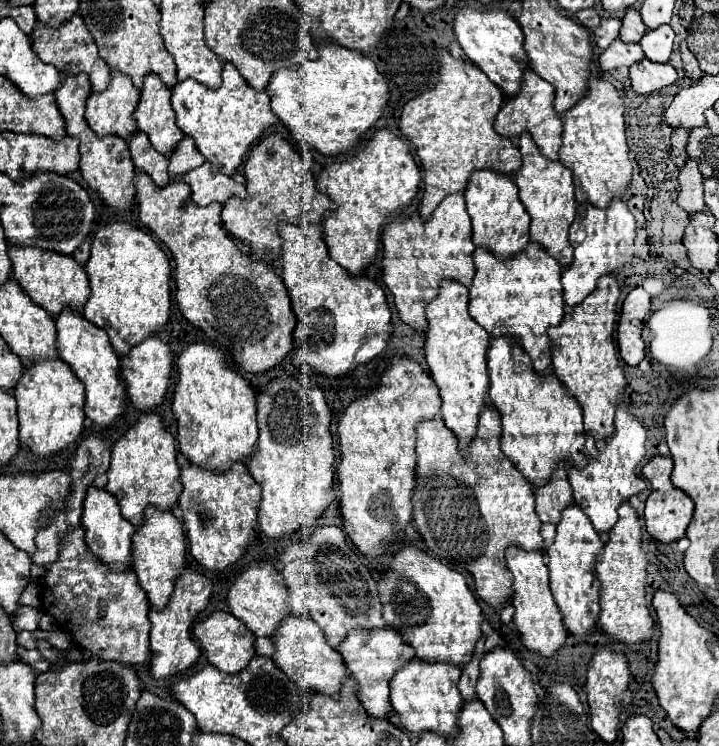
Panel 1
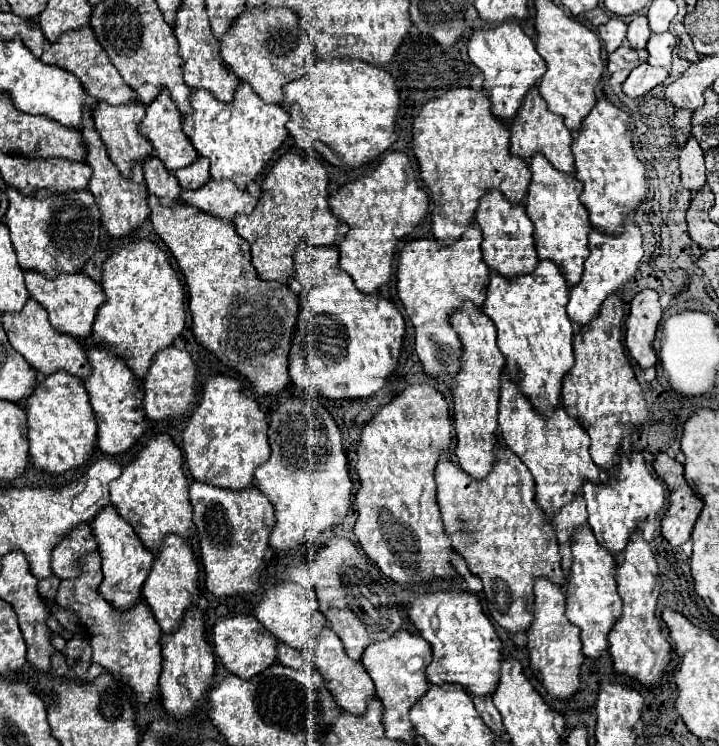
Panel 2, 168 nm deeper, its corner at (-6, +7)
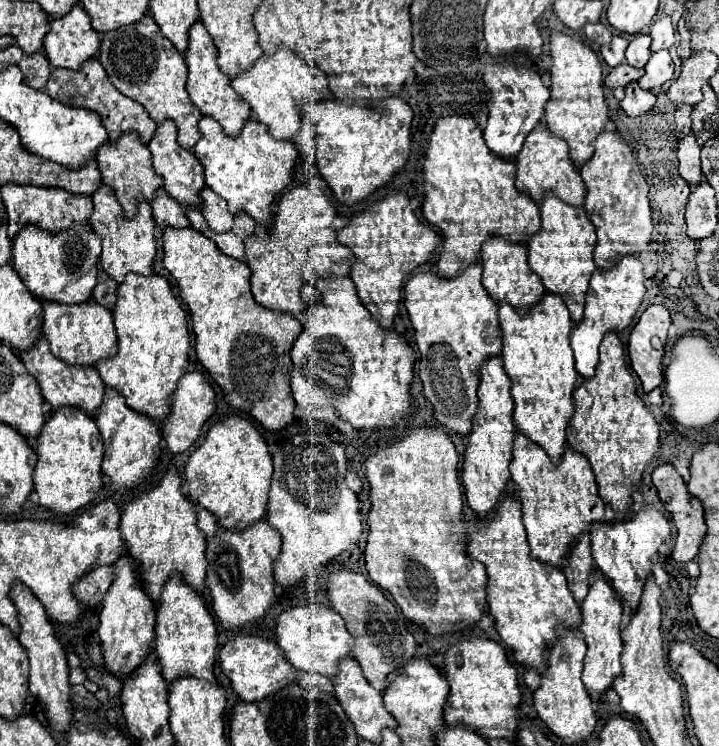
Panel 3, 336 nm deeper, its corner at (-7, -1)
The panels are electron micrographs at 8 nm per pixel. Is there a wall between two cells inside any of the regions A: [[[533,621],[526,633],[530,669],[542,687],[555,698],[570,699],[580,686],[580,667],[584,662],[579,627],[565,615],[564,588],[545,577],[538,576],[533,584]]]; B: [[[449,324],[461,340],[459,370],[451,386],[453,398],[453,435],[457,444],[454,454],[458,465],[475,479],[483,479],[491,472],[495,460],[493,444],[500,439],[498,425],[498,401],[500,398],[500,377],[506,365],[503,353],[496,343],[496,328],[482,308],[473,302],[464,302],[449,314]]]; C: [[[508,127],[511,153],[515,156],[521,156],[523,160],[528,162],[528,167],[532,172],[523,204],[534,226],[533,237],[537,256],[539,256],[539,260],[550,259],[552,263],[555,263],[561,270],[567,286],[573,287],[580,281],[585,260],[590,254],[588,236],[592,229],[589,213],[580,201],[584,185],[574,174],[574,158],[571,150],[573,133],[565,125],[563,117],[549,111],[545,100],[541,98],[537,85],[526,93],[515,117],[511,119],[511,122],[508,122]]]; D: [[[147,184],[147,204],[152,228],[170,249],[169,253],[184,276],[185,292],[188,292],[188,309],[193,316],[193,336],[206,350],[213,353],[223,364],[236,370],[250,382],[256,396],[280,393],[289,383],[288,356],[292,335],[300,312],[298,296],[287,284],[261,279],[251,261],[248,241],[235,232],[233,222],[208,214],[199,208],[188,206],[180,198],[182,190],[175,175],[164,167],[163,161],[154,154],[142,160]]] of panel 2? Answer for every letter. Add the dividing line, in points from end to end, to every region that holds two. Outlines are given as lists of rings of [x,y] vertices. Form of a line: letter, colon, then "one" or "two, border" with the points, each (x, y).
A: one
B: one
C: two, border (528, 162), (535, 152), (541, 152), (557, 168), (573, 174)
D: two, border (148, 194), (152, 193), (165, 204), (171, 204), (179, 198)

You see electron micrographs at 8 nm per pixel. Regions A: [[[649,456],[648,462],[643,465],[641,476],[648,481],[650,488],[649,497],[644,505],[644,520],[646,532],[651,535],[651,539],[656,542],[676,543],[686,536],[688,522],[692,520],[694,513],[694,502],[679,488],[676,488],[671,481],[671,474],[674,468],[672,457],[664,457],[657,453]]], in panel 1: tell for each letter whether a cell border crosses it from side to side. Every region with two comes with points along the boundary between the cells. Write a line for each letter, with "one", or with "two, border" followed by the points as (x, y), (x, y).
A: one

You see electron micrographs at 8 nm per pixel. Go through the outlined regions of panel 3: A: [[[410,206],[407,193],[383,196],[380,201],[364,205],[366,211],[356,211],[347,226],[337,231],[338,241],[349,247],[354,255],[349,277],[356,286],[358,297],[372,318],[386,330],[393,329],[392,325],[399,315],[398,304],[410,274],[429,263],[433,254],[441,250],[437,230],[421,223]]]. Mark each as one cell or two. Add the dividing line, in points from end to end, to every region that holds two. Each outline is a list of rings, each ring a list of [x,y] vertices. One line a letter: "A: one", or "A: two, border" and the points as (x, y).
A: one

